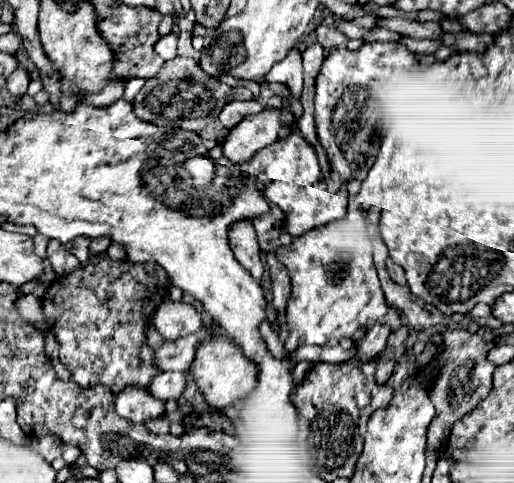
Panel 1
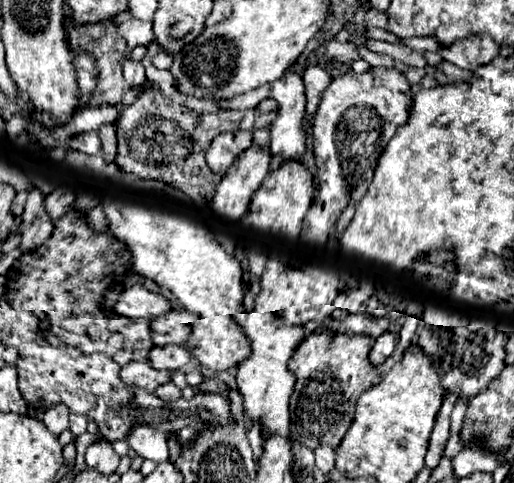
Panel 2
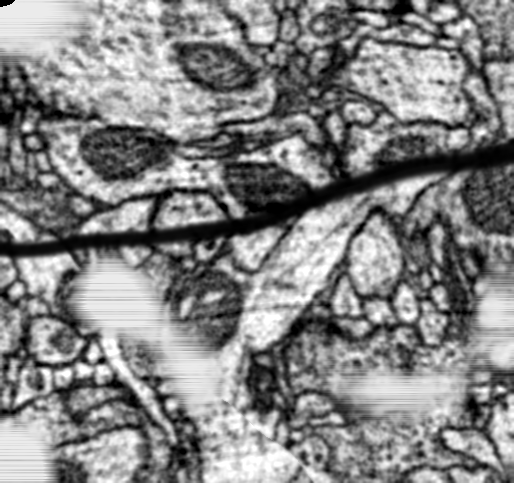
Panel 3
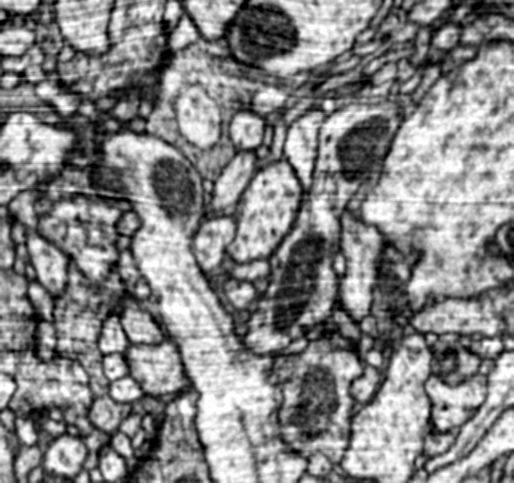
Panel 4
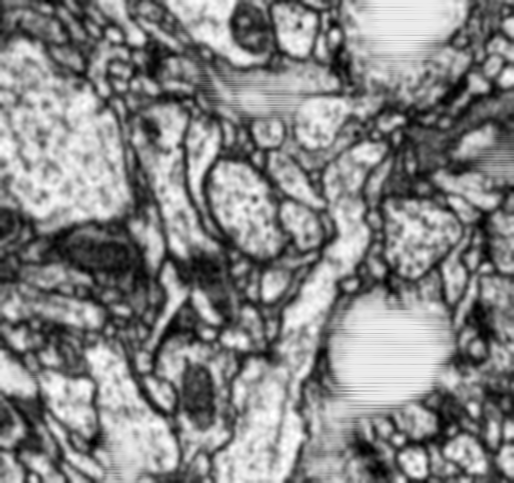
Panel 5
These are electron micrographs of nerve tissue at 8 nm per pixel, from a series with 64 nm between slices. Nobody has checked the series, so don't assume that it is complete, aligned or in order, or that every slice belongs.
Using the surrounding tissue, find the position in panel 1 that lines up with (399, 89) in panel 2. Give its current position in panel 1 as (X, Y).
(400, 67)

